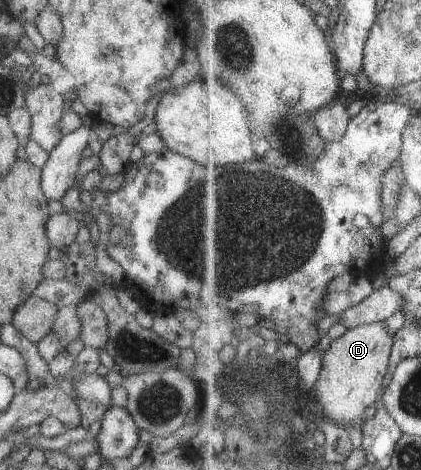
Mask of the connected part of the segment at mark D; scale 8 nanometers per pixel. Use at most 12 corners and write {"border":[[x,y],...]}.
{"border":[[385,321],[325,351],[315,396],[342,427],[364,422],[385,386]]}

